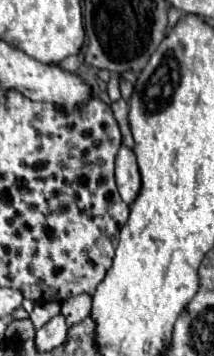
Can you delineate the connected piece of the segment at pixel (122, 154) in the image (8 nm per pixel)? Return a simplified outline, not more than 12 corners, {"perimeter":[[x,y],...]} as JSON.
{"perimeter":[[125,145],[117,153],[115,179],[131,205],[141,189],[137,159]]}

